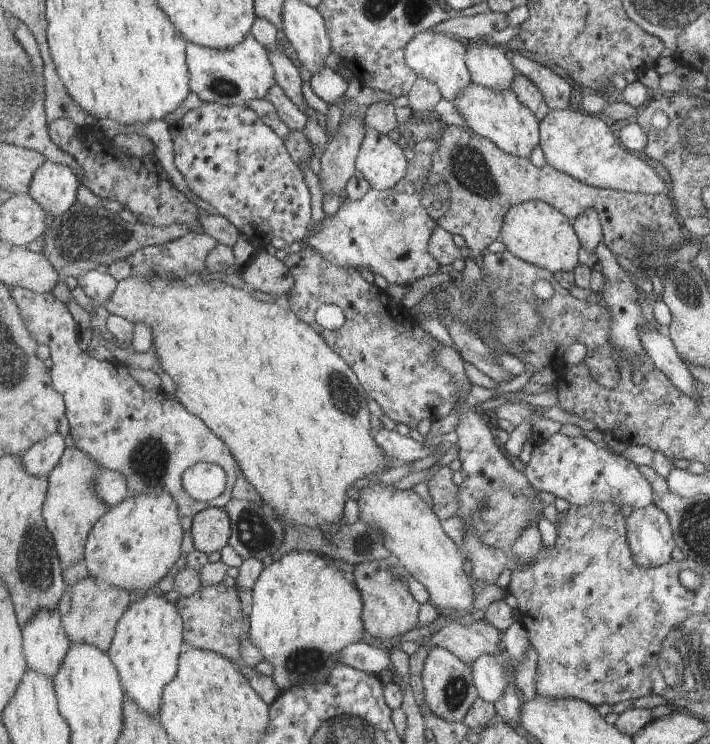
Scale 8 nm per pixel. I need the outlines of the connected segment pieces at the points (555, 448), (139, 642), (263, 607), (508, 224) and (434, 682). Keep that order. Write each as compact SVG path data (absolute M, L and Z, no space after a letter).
M558 432L548 439L539 440L536 437L533 446L532 459L525 468L525 473L538 492L551 492L555 497L563 498L577 507L591 503L615 503L640 509L654 504L652 484L644 477L640 467L622 455L614 454L608 448L597 446L587 437L572 437Z
M151 590L142 599L130 604L117 625L116 638L113 639L109 652L120 670L124 690L145 712L159 716L162 703L163 688L176 678L180 670L180 656L183 652L185 636L184 616L177 606L177 602L169 602L163 593Z
M294 550L266 567L255 585L254 605L250 614L251 640L272 664L272 678L277 681L281 692L298 684L318 683L328 679L336 664L341 661L341 651L350 644L361 642L361 636L366 631L363 593L354 577L341 572L334 561L315 551Z
M530 200L512 206L502 228L501 241L515 256L550 270L575 272L582 244L573 220L544 200Z
M433 647L429 651L424 660L422 680L425 702L430 704L437 716L448 721L463 721L469 708L480 697L472 665L467 664L454 652L443 647Z

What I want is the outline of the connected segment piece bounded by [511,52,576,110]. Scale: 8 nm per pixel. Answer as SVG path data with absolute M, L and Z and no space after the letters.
M520 52L511 54L511 60L517 72L528 76L542 90L551 109L569 108L576 85L564 74Z

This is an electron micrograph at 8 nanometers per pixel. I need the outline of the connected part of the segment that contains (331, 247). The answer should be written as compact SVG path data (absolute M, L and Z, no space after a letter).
M369 189L369 192L359 200L347 202L344 199L336 213L326 215L325 218L313 226L311 233L305 244L316 249L325 260L331 261L346 269L369 270L372 274L382 276L391 284L408 286L411 282L431 276L439 268L437 260L431 254L430 244L434 230L438 226L435 211L421 204L422 190L417 193L402 193L395 189L380 191L379 189Z

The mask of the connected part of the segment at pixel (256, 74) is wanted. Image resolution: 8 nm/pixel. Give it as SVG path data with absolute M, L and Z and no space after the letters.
M249 33L239 44L224 49L188 43L187 53L187 64L192 76L190 87L203 102L224 105L248 104L254 100L267 99L270 88L277 85L269 50L252 33Z

